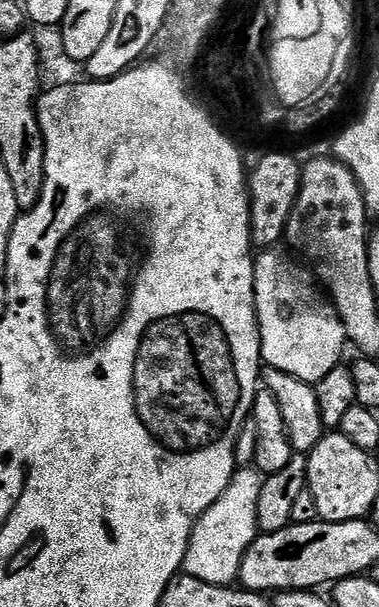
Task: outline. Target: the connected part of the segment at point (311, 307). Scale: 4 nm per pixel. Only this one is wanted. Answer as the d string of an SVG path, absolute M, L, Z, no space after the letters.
M267 248L260 253L263 255L255 258L255 315L259 321L262 361L272 370L280 370L289 376L300 378L302 382L314 384L329 376L329 372L340 365L343 345L346 347L349 339L339 313L321 293L312 275L294 257L286 258L279 252L278 249Z

